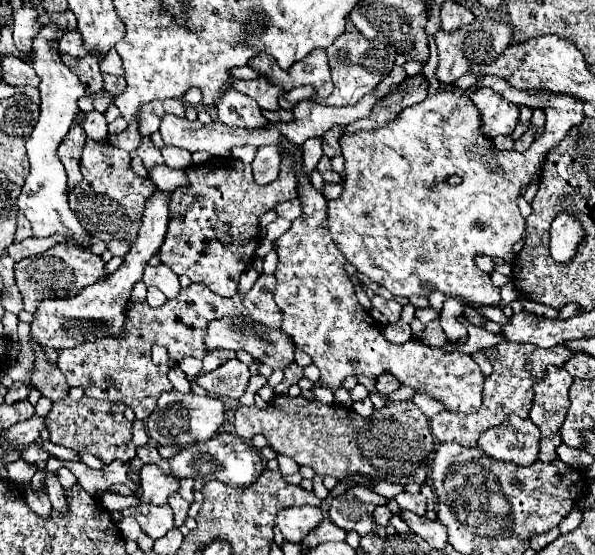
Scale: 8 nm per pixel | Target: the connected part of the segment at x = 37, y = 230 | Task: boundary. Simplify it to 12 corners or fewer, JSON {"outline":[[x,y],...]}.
{"outline":[[47,23],[33,39],[41,115],[19,209],[33,237],[89,243],[55,149],[85,93]]}

